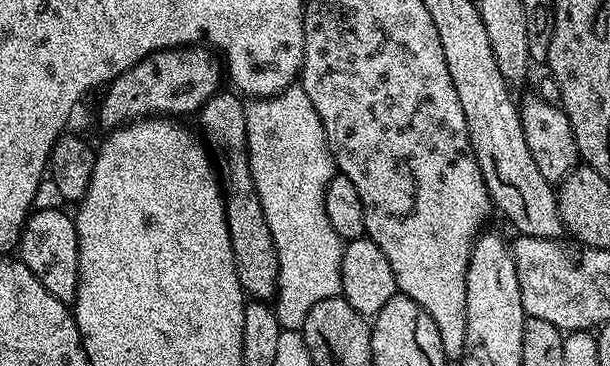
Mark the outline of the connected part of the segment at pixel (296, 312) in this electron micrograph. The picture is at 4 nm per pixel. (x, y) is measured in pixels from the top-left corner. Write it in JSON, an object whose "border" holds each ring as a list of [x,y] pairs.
{"border":[[[299,83],[289,85],[272,97],[249,100],[244,110],[250,175],[262,203],[262,215],[266,215],[266,223],[278,251],[278,283],[274,298],[276,318],[281,329],[303,330],[306,315],[310,315],[310,307],[314,307],[314,303],[341,296],[342,255],[346,242],[340,238],[338,231],[334,231],[334,227],[330,227],[324,202],[326,187],[337,172],[336,162],[328,149],[322,119],[318,119],[318,111],[314,111],[310,95],[306,95]]]}

